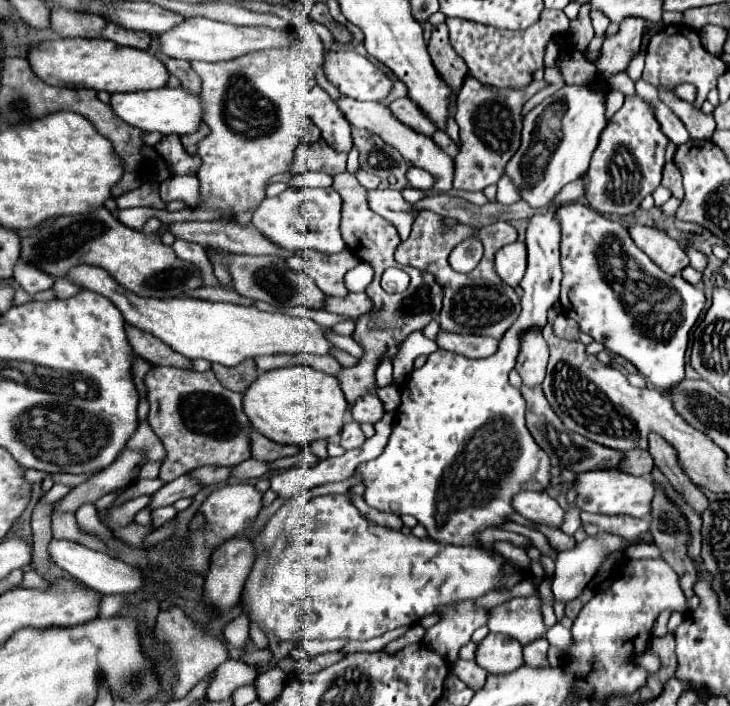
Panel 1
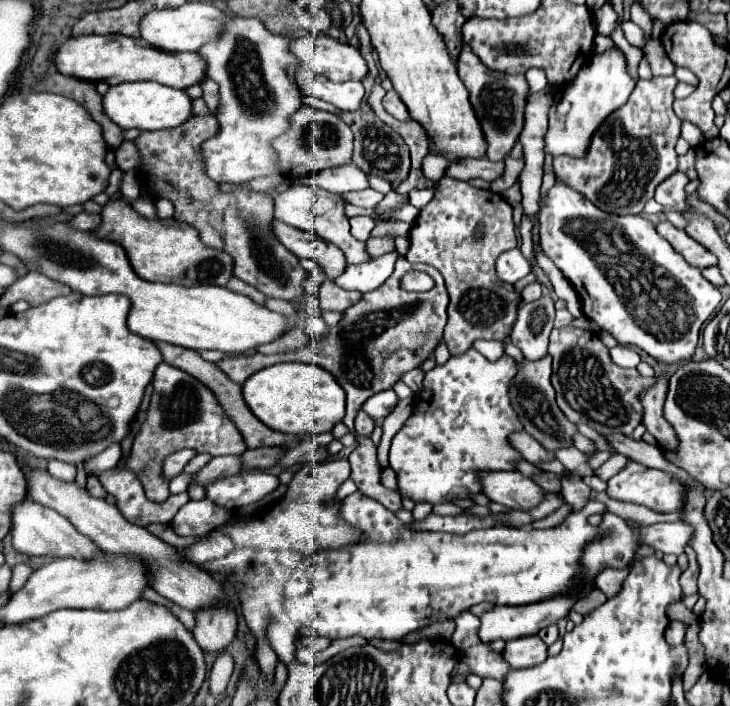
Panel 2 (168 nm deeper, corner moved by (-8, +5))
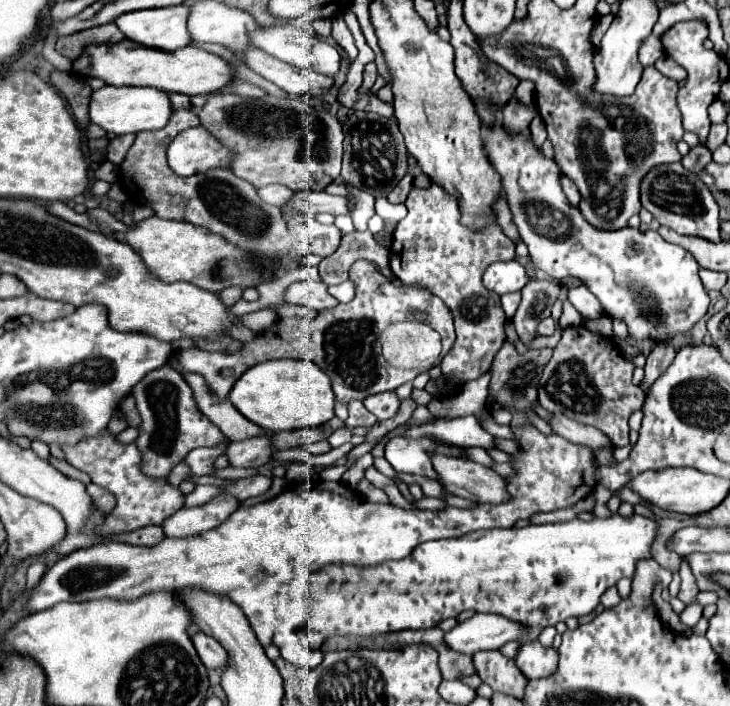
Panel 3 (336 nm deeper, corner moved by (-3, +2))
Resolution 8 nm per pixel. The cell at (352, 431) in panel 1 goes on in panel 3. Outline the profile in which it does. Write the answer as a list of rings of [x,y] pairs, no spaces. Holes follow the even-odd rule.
[[[350,401],[348,405],[348,419],[346,425],[348,427],[372,427],[378,419],[372,417],[372,413],[362,405],[362,401]]]

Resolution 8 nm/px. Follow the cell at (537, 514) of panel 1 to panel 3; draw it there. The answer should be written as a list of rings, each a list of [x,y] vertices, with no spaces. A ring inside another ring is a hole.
[[[434,455],[434,469],[446,491],[472,499],[476,503],[502,503],[510,501],[506,481],[494,469],[478,465],[468,459],[452,459]]]

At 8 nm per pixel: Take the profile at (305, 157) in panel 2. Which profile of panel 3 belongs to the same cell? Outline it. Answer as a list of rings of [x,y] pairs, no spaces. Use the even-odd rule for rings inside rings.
[[[214,93],[206,99],[198,117],[206,131],[236,151],[232,171],[256,189],[280,183],[292,191],[320,191],[340,177],[342,125],[334,115],[324,109],[312,109],[302,99],[278,99],[272,95],[262,101],[248,99],[248,129],[242,129],[246,127],[246,99],[232,93]]]

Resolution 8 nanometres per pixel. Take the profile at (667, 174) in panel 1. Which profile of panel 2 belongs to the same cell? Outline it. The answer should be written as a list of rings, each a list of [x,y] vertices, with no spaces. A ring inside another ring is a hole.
[[[693,148],[685,156],[679,156],[679,170],[683,170],[691,180],[697,178],[697,172],[695,172],[695,150]]]

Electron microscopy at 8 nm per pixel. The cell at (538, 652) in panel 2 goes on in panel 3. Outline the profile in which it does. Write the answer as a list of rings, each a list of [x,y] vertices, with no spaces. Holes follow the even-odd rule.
[[[538,641],[522,645],[514,659],[516,667],[526,675],[526,679],[540,679],[554,673],[558,663],[558,653],[552,647],[542,647]]]

